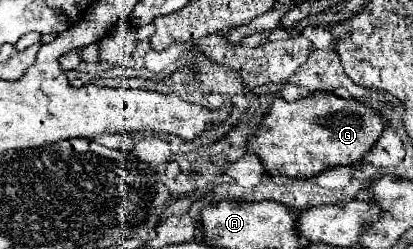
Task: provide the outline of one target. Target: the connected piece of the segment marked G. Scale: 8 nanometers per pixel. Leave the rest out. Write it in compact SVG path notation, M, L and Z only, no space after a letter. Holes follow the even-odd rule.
M313 91L299 101L287 103L275 99L267 109L265 117L257 125L251 141L247 143L249 153L257 155L269 175L287 175L295 179L309 179L323 169L337 165L353 165L375 145L385 129L385 121L367 105L355 99L341 99L327 91ZM287 115L293 119L293 135L297 139L287 141Z

